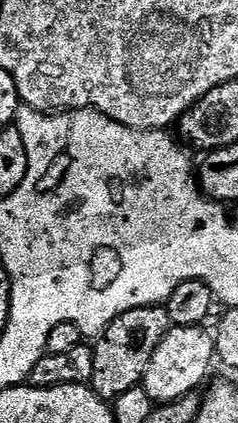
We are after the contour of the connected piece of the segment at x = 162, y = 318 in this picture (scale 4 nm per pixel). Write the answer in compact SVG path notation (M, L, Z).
M148 305L119 315L102 331L93 345L95 375L91 382L91 387L102 401L113 403L125 392L144 382L147 363L151 363L151 355L155 355L155 347L163 343L170 328L168 308L161 305Z

